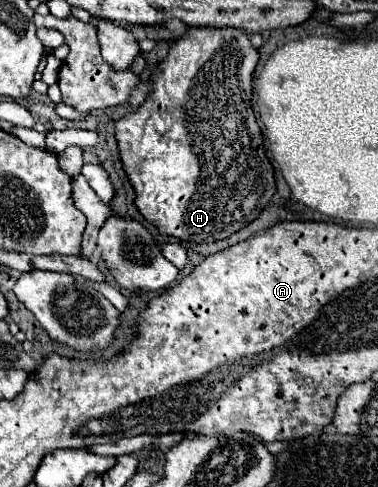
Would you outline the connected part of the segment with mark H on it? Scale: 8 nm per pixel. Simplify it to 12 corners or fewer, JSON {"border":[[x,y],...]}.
{"border":[[190,27],[116,121],[134,205],[214,243],[276,191],[242,29]]}

